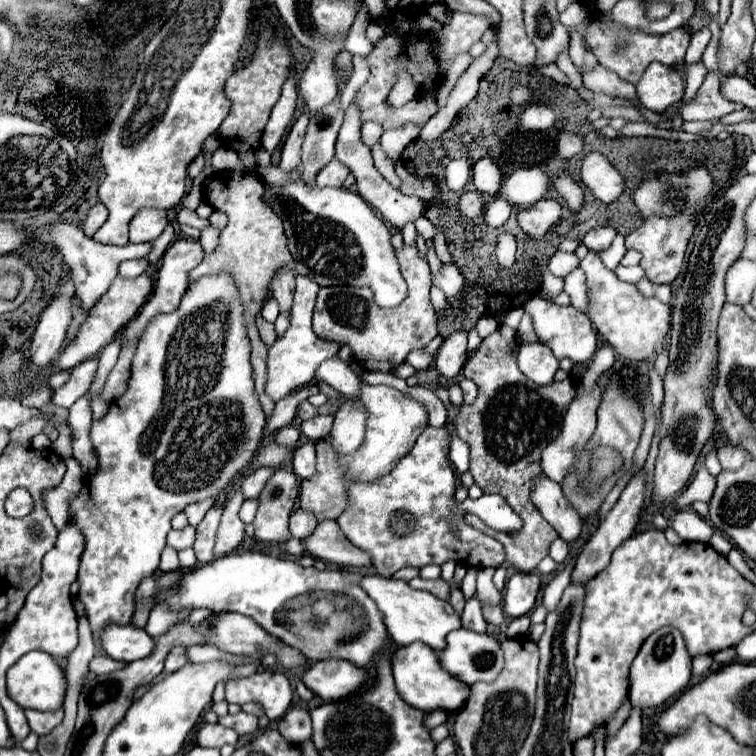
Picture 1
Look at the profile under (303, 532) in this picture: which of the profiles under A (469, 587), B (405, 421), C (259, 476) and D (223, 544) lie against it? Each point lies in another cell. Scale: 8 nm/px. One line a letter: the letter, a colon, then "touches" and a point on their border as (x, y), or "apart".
A: apart
B: touches (310, 513)
C: apart
D: apart

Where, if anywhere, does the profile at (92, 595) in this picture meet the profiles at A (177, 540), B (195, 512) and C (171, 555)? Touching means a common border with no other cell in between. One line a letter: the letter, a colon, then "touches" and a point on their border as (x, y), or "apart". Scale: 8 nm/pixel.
A: touches (166, 536)
B: touches (201, 500)
C: touches (160, 558)

